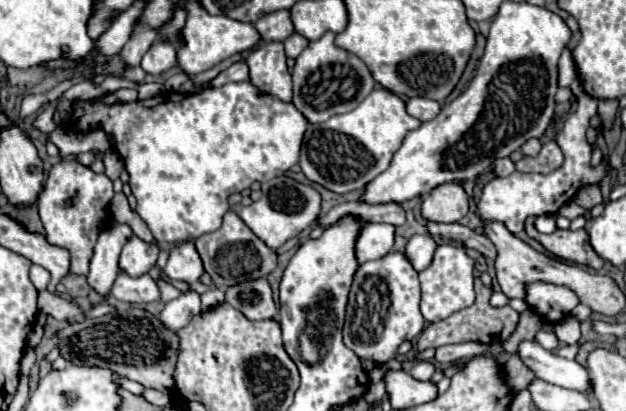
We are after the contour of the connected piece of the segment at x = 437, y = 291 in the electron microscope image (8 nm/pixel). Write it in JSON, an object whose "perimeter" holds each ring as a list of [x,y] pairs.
{"perimeter":[[[448,243],[448,245],[440,245],[436,249],[434,261],[428,269],[424,269],[420,273],[420,287],[422,287],[422,301],[420,301],[420,311],[424,315],[426,321],[434,323],[434,321],[442,321],[446,317],[450,317],[452,313],[470,307],[474,303],[474,259],[470,259],[466,255],[466,247],[464,245],[456,245],[456,243]]]}

